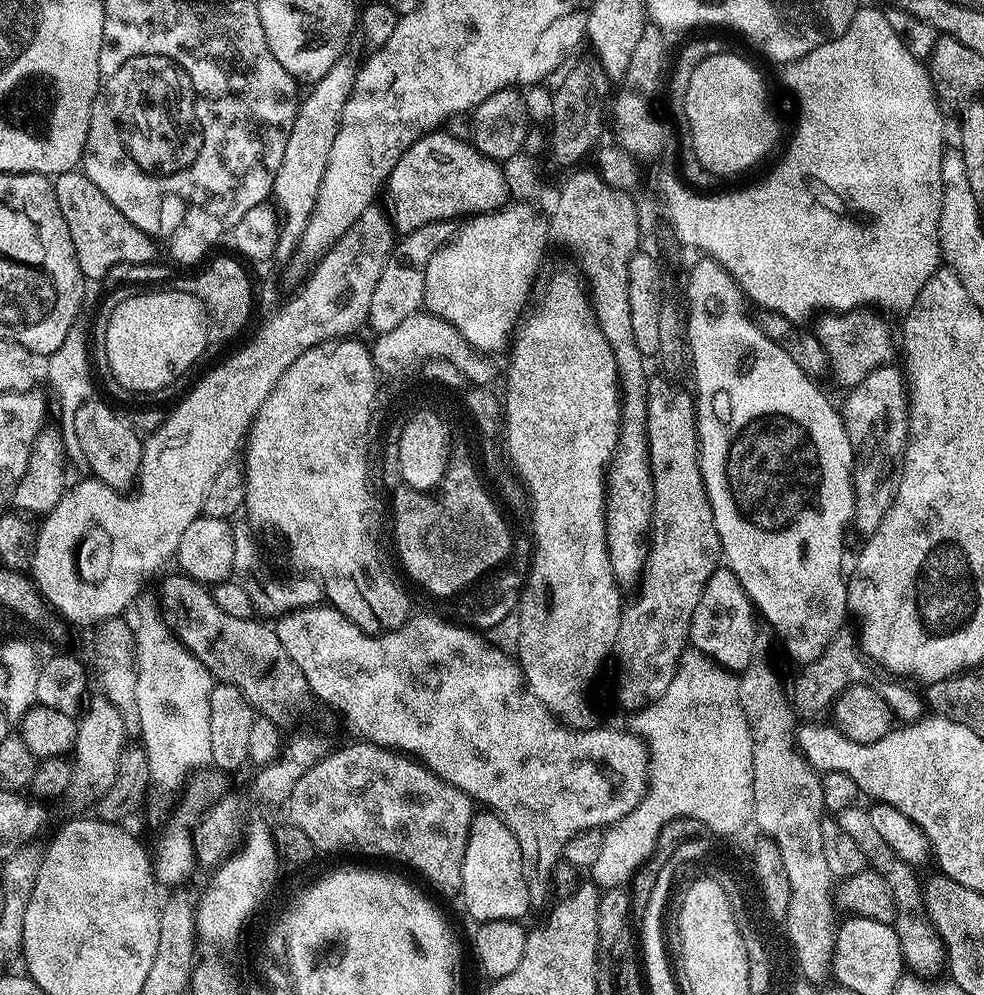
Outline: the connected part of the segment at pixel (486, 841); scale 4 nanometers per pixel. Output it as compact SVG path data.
M487 810L473 815L468 831L468 845L462 862L462 886L460 896L464 908L476 919L518 920L530 912L526 878L522 874L522 854L518 850L518 838L500 821L500 817Z

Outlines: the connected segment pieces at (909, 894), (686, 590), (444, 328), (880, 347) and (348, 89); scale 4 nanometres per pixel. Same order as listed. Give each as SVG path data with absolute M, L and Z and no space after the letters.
M857 806L842 810L838 814L838 819L842 830L846 830L846 834L850 834L850 838L861 848L862 854L866 854L868 868L877 872L888 883L888 889L894 898L896 911L894 927L904 955L905 969L911 975L921 978L939 977L936 975L940 971L943 973L948 963L948 951L944 945L944 939L938 934L938 930L932 925L932 920L926 912L922 880L921 877L916 877L917 869L913 865L902 862L902 858L898 858L898 854L894 854L892 847L884 841L880 833L876 832L867 807Z
M656 374L648 382L648 457L652 463L652 481L654 482L654 506L652 507L652 531L650 533L651 544L648 550L648 562L644 565L642 583L639 585L640 597L632 605L625 607L620 614L620 633L616 639L614 649L615 659L620 659L620 700L628 707L628 710L639 710L647 704L653 704L662 694L666 694L666 686L676 673L676 667L680 665L680 659L684 657L690 641L690 618L698 606L698 598L702 598L702 590L706 590L706 582L710 582L710 574L714 574L716 568L721 567L722 553L720 551L720 539L718 530L714 526L714 514L710 506L710 498L704 489L704 479L700 473L700 437L696 435L696 401L693 393L688 392L679 383L673 382L663 375Z
M421 310L410 314L406 318L402 318L402 322L398 322L398 326L394 326L394 330L379 333L375 339L376 341L371 341L370 351L372 353L372 361L376 363L377 368L404 365L408 359L413 358L418 358L423 362L425 360L432 360L433 357L437 356L446 362L454 362L454 366L458 366L458 370L462 370L464 379L469 385L488 386L493 383L491 380L496 376L496 364L492 361L495 359L491 355L482 354L479 349L462 336L454 325L427 310Z
M832 310L814 325L816 337L828 359L827 371L844 387L851 390L874 370L891 365L892 328L876 310Z
M342 58L334 62L334 66L326 70L324 77L315 81L311 87L312 94L305 100L303 97L299 101L296 121L286 142L286 154L282 154L282 166L278 166L278 174L274 178L272 196L282 211L282 220L287 231L289 228L292 234L298 234L304 229L314 210L314 202L318 198L318 186L322 186L322 174L326 174L330 146L334 146L334 134L338 134L342 110L350 98L356 81L357 61L348 59Z

